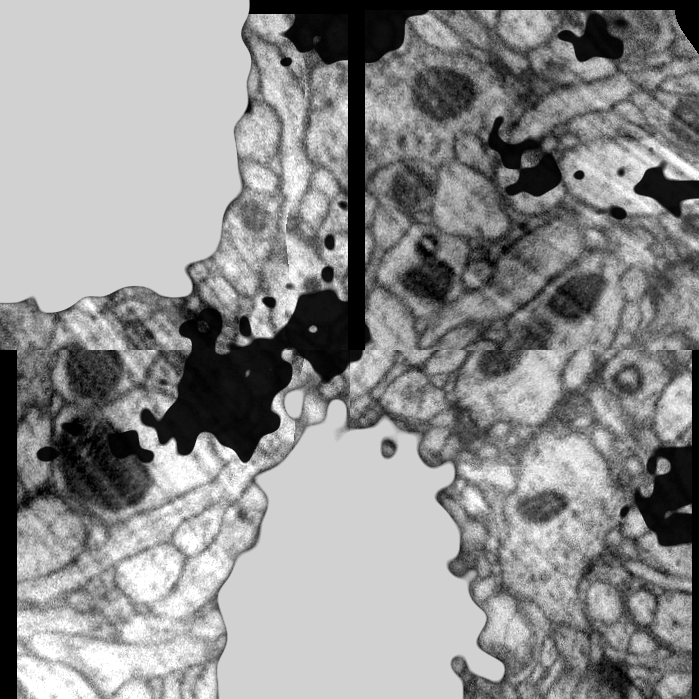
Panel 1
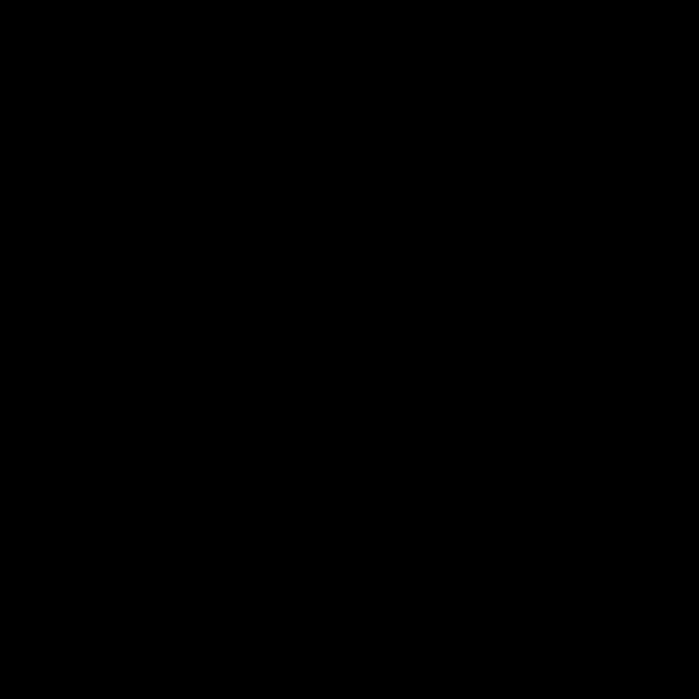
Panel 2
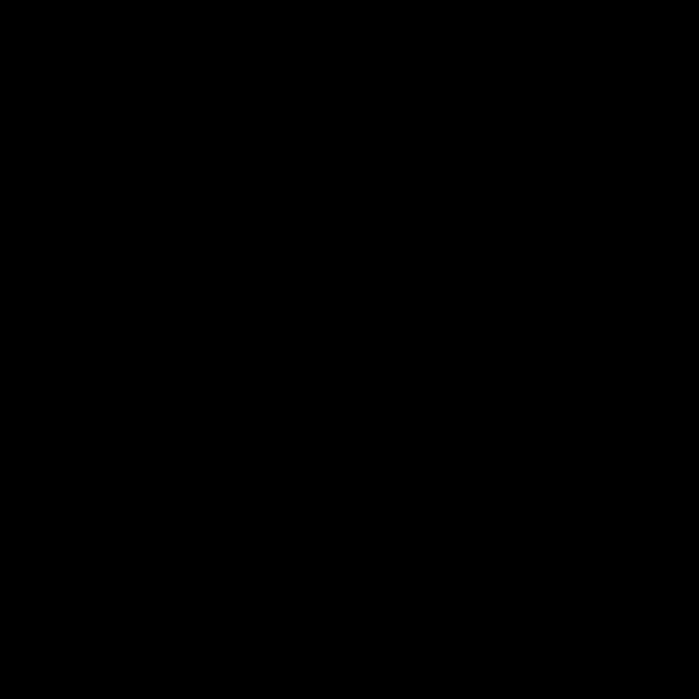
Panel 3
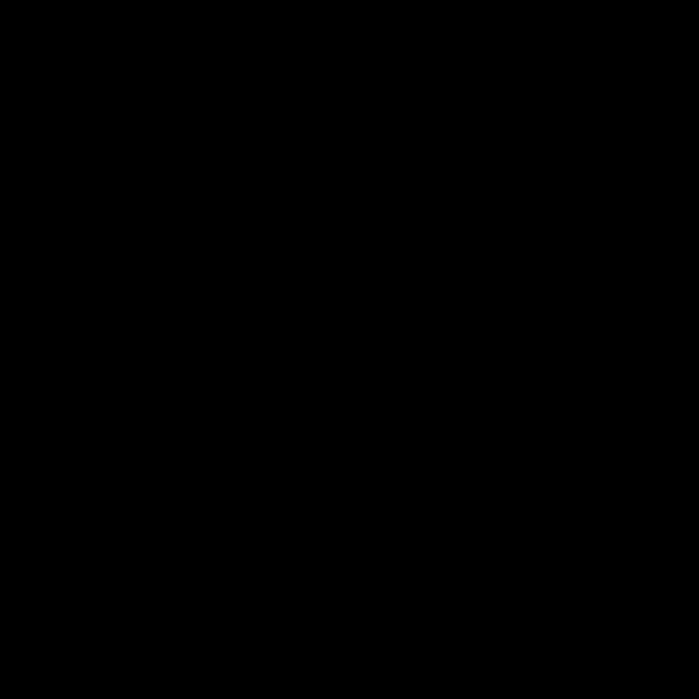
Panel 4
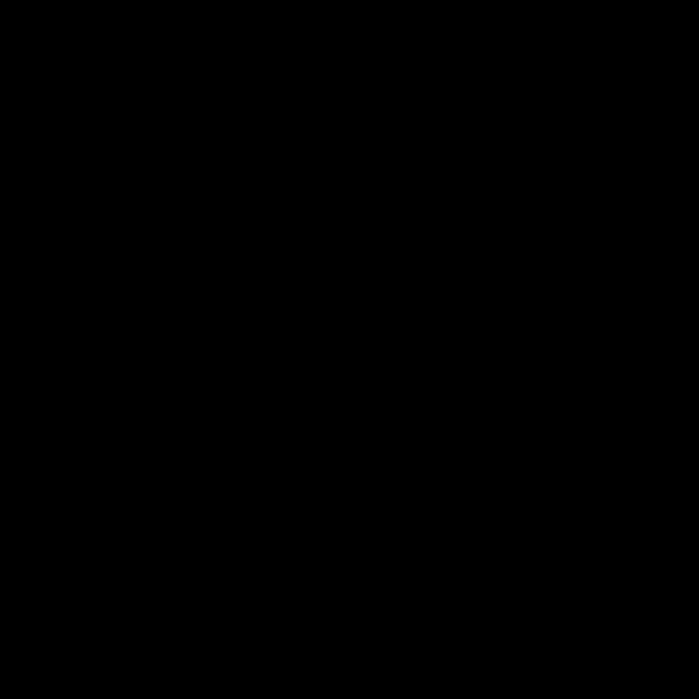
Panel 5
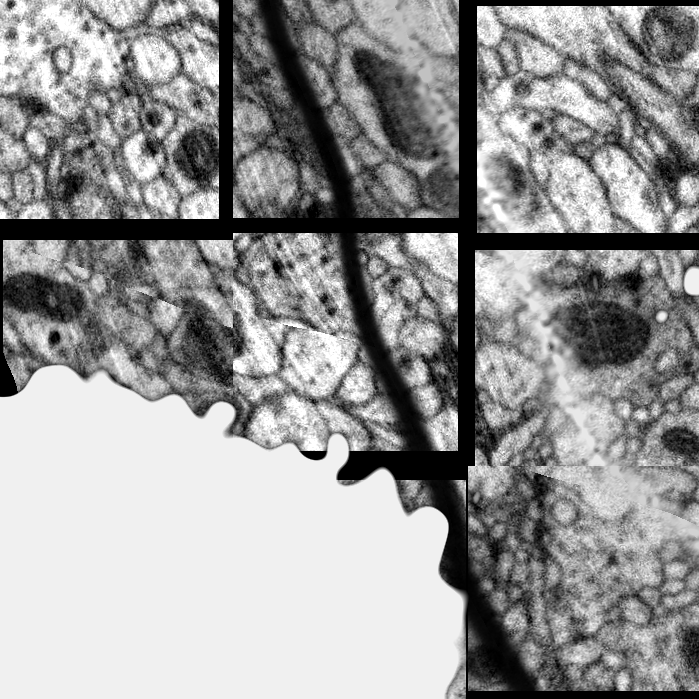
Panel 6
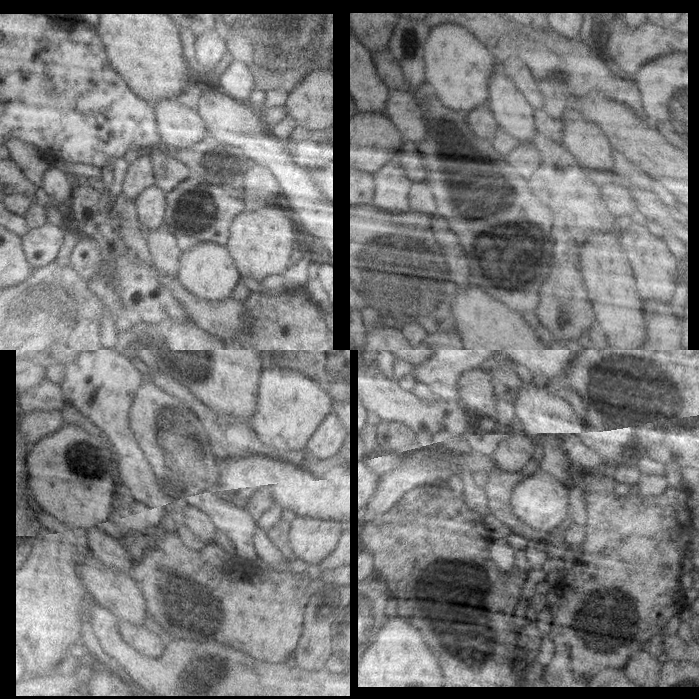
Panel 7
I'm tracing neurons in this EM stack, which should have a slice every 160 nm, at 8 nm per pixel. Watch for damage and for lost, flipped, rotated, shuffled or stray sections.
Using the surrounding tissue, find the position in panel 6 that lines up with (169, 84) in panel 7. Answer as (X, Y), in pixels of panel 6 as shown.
(152, 22)

